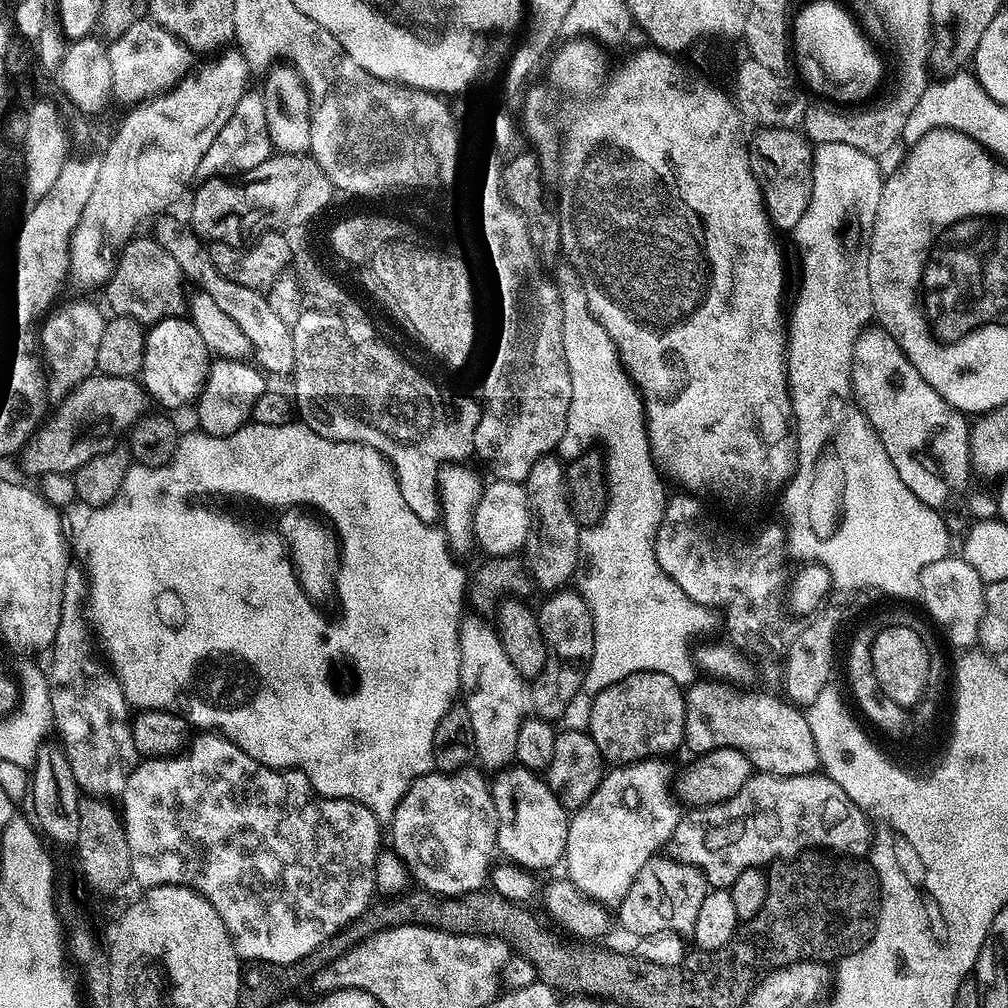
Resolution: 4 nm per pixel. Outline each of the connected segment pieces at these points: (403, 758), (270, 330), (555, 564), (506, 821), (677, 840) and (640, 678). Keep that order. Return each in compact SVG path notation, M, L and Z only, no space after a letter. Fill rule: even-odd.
M293 422L283 424L282 426L262 426L261 424L247 423L244 427L238 429L234 434L229 436L211 436L199 430L193 430L192 433L181 435L180 445L176 447L176 453L172 463L162 466L161 468L147 468L141 464L133 463L128 469L124 485L120 491L119 497L115 504L100 506L95 509L96 512L88 520L88 572L92 575L92 608L96 611L96 620L100 623L100 632L104 635L104 644L108 647L108 654L111 665L120 677L120 682L124 686L124 696L127 698L129 705L133 709L143 710L152 709L154 711L168 711L179 716L181 721L190 723L196 727L196 730L211 730L219 735L226 737L230 742L237 744L250 758L254 758L259 764L266 765L267 768L278 768L281 770L295 770L305 772L308 775L308 781L311 782L313 790L319 792L321 796L338 798L339 800L353 800L362 806L366 806L376 815L376 819L381 822L391 821L394 810L398 802L410 790L417 778L427 776L433 771L432 747L434 746L434 730L442 722L442 718L447 714L449 708L453 707L455 698L461 691L460 687L460 622L465 615L464 604L466 608L466 572L459 564L457 557L449 547L448 539L439 527L433 526L429 521L418 518L418 514L410 506L406 506L406 498L402 498L402 488L396 481L396 470L389 464L388 460L378 450L374 450L365 444L358 442L346 442L345 440L331 440L322 438L322 434L314 434L314 430L307 428L303 422ZM204 492L248 492L248 496L256 496L260 500L268 500L272 504L287 503L288 500L308 500L308 504L320 504L320 509L327 513L329 522L343 533L343 542L346 550L346 558L343 562L346 568L346 578L348 596L344 599L346 605L346 614L340 614L338 622L327 621L321 617L315 610L315 604L306 594L301 594L297 584L293 581L292 573L288 569L288 563L284 560L284 555L275 550L268 552L256 552L262 548L262 541L252 532L245 530L243 527L237 527L231 524L226 518L215 519L209 515L200 515L194 501L197 496Z
M187 223L160 224L156 232L154 231L154 239L166 250L166 254L170 254L170 258L174 258L174 262L178 262L185 281L192 283L193 280L199 291L210 294L210 297L214 298L215 305L242 330L243 334L246 334L254 353L255 363L269 377L291 377L295 373L294 338L289 321L287 319L284 321L276 313L275 306L267 300L264 292L250 290L250 286L238 286L238 282L230 282L230 278L218 274L218 266L214 266L205 241L201 240Z
M556 454L544 456L534 462L534 470L530 470L526 481L529 497L532 501L534 517L534 543L530 571L535 583L547 590L560 590L572 575L577 575L581 567L580 534L582 526L576 521L572 512L570 489L566 475L566 464L556 457ZM536 540L536 545L535 544Z
M505 766L491 777L490 787L492 801L496 811L496 846L505 861L520 865L521 868L537 870L536 868L552 868L564 859L566 850L566 834L568 833L569 809L558 802L558 798L548 789L547 779L541 778L528 768Z
M756 772L733 797L722 804L693 807L680 817L670 841L671 859L699 868L712 888L729 889L742 870L761 869L778 860L791 859L807 850L824 849L849 858L869 855L874 843L874 826L863 810L828 776L812 773L806 776L775 776Z
M635 672L622 682L614 682L591 697L592 709L588 712L586 731L594 738L594 746L609 765L623 766L637 764L640 760L671 757L676 747L684 744L684 723L686 722L685 689L674 678L657 672Z

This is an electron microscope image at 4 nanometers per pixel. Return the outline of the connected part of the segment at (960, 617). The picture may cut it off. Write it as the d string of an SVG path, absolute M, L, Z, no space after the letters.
M949 554L922 570L919 599L928 607L932 620L944 631L944 636L957 650L968 650L979 638L979 626L984 618L984 579L959 555Z

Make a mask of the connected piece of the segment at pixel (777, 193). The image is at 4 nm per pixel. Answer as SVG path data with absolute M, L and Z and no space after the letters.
M763 128L757 133L753 149L770 164L770 176L762 184L769 221L777 231L793 231L813 197L813 147L799 133L784 134L781 128Z

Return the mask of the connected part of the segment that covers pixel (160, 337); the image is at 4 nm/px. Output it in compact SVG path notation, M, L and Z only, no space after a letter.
M168 316L147 329L144 361L139 372L139 379L145 392L153 401L164 408L180 408L183 404L191 405L199 397L208 377L210 353L206 342L188 318Z

